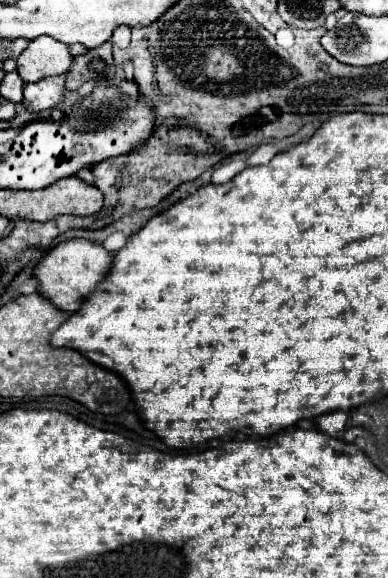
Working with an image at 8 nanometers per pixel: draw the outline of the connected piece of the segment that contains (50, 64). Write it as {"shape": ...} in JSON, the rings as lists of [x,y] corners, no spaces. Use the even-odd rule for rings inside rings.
{"shape":[[[38,36],[28,44],[28,48],[18,56],[18,74],[24,82],[40,80],[42,76],[64,74],[70,70],[74,56],[68,44],[52,40],[50,36]]]}

